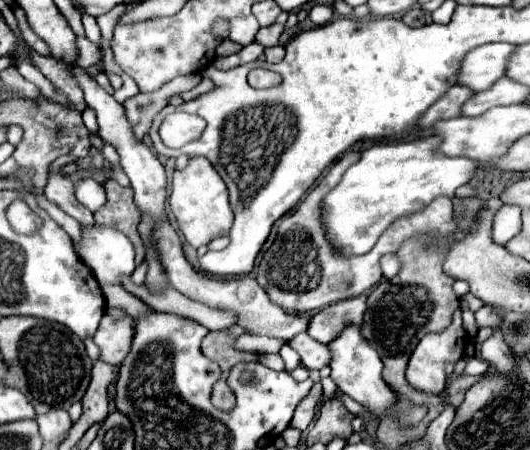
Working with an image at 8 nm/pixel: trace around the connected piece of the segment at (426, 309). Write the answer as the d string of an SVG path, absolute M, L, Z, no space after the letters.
M415 238L407 240L401 246L401 250L397 252L401 262L403 262L401 272L391 280L381 280L373 288L373 292L369 294L367 312L365 312L363 324L361 324L363 338L367 338L367 342L383 358L383 364L385 364L383 378L387 380L387 384L395 392L413 400L415 404L425 404L429 408L429 414L425 416L421 428L427 428L427 424L435 416L439 416L439 412L443 410L445 404L451 404L453 408L457 408L463 402L465 392L479 380L477 376L459 376L455 380L449 380L445 390L443 390L445 398L441 398L441 394L429 396L425 392L419 392L419 390L411 388L411 384L407 384L407 378L405 378L407 360L409 360L411 352L415 350L415 344L419 344L419 340L427 332L441 332L443 328L447 328L453 312L459 308L459 296L453 292L455 278L451 278L443 272L445 250L447 248L439 248L437 252L427 254L427 252L423 252L419 240L415 240Z

